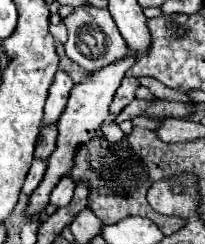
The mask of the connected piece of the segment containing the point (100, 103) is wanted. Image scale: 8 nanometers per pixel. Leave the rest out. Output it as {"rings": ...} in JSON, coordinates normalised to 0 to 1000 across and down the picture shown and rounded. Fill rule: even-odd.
{"rings":[[[634,225],[615,234],[605,250],[566,258],[566,266],[527,266],[468,299],[449,299],[420,332],[400,332],[390,348],[361,348],[351,381],[341,381],[341,406],[332,406],[332,430],[312,447],[312,463],[293,471],[293,496],[283,496],[283,578],[273,578],[273,611],[263,627],[244,635],[234,652],[234,693],[224,693],[224,717],[205,734],[205,750],[176,766],[176,783],[146,799],[137,816],[137,840],[117,857],[117,881],[146,881],[146,889],[195,889],[215,881],[234,832],[244,832],[244,791],[254,775],[273,766],[273,750],[322,717],[341,709],[341,693],[361,684],[361,635],[371,635],[371,611],[390,594],[420,594],[478,537],[488,537],[488,512],[537,496],[537,455],[527,455],[527,430],[566,381],[566,365],[585,357],[595,340],[595,316],[605,299],[634,283],[634,266],[663,258],[663,234]]]}

